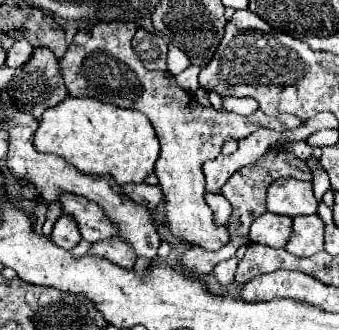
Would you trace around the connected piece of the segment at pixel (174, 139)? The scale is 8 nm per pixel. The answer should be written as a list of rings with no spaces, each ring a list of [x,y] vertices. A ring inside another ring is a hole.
[[[96,23],[86,25],[74,35],[66,55],[60,61],[60,73],[64,77],[68,95],[72,97],[94,97],[122,109],[136,109],[144,113],[160,139],[160,157],[156,161],[156,177],[164,195],[164,225],[182,243],[216,251],[228,243],[228,229],[216,225],[212,209],[204,201],[204,175],[200,165],[208,159],[216,159],[224,141],[240,141],[256,129],[296,129],[302,121],[296,115],[270,117],[256,111],[248,117],[216,111],[214,107],[202,107],[192,93],[178,87],[170,71],[146,71],[136,53],[132,51],[132,37],[136,23]]]

